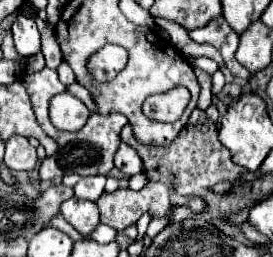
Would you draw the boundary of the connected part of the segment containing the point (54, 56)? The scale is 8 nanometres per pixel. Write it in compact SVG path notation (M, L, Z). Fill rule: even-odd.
M34 16L34 20L37 24L39 32L41 32L41 50L45 54L45 62L49 68L57 68L61 64L61 50L57 46L57 40L55 40L55 34L45 30L45 22L38 16Z

